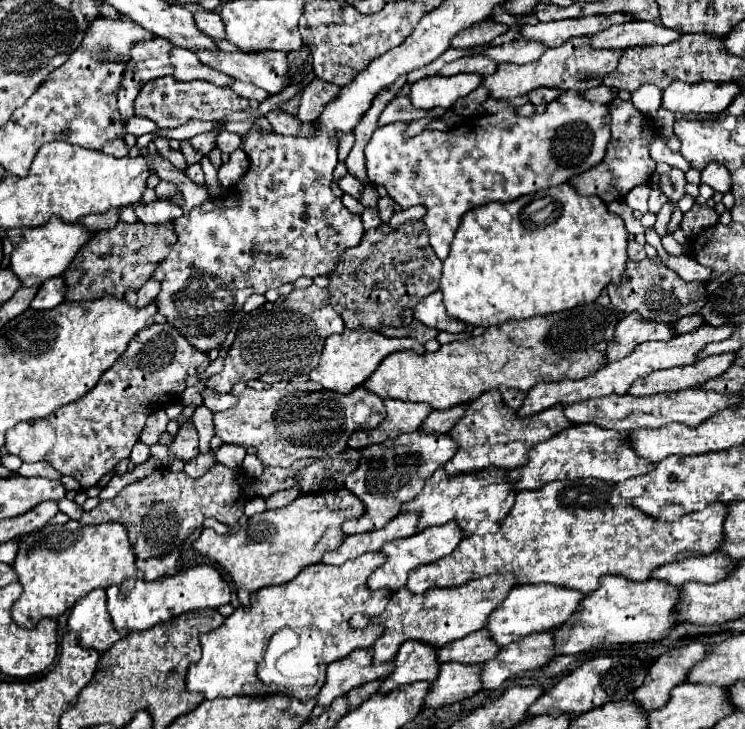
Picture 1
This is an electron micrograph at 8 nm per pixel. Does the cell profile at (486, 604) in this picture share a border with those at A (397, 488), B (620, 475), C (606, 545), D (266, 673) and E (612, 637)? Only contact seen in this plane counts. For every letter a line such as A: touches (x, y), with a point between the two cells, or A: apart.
A: apart
B: apart
C: touches (464, 583)
D: touches (371, 624)
E: apart

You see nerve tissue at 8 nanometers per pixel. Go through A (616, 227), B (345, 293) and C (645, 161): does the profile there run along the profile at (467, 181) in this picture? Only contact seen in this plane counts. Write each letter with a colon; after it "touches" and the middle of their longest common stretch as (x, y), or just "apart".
A: touches (496, 201)
B: touches (429, 241)
C: touches (605, 148)

